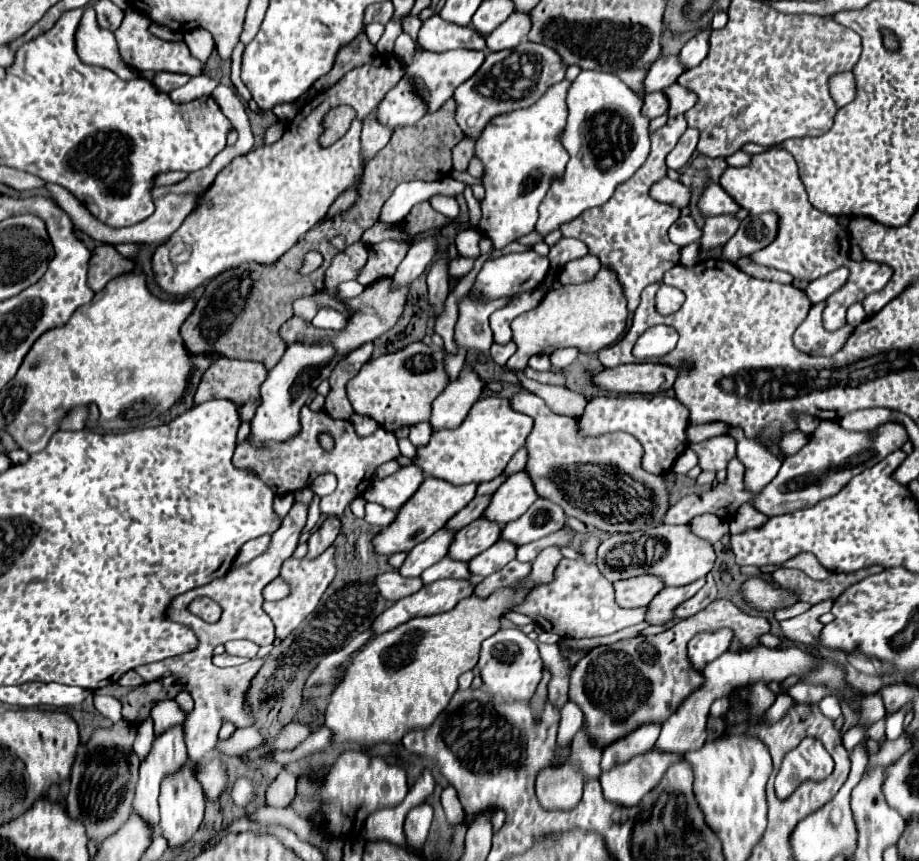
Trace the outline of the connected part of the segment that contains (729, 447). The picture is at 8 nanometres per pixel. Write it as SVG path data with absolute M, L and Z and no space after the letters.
M719 435L715 439L691 445L699 455L699 465L703 471L721 471L727 467L731 457L735 457L735 443L729 435Z

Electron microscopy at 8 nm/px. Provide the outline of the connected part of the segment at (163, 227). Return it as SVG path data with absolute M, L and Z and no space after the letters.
M247 125L247 127L239 127L239 133L237 134L239 137L237 143L235 143L233 147L225 147L205 169L195 171L195 173L189 173L189 177L187 177L185 181L181 181L181 183L177 183L177 185L173 185L173 187L155 187L155 189L153 189L153 197L155 197L154 204L156 206L154 213L151 217L147 217L145 221L141 221L141 223L137 223L137 225L133 225L133 227L123 227L123 229L107 227L107 225L103 225L101 221L93 219L93 215L89 215L89 211L85 211L85 207L81 207L81 203L77 203L77 199L73 199L73 195L69 195L69 191L65 191L63 187L47 185L47 191L49 191L49 195L53 197L53 201L59 203L59 207L63 207L63 209L69 213L69 217L71 217L71 221L73 221L73 225L75 225L77 229L81 229L83 233L87 233L89 237L93 237L93 239L97 239L97 241L101 241L101 243L111 243L111 245L123 243L123 245L117 245L115 249L117 249L125 259L133 259L133 257L137 255L137 249L139 249L137 243L167 241L167 239L179 229L179 225L183 223L187 215L192 212L197 197L201 195L201 191L205 191L205 189L213 183L215 175L217 175L225 165L229 165L229 161L233 161L233 157L239 157L239 155L245 155L245 153L251 151L251 147L254 146L254 137L251 127L249 127L249 125Z

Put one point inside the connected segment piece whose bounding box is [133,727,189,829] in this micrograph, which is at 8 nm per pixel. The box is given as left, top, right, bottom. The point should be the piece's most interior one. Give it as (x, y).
(168, 755)

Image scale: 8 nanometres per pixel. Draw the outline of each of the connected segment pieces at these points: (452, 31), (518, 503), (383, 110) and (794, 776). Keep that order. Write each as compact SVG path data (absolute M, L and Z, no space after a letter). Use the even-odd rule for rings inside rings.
M439 15L429 17L421 31L419 43L427 51L451 51L451 49L487 49L485 37L479 35L471 25L457 25L441 19Z
M525 469L517 471L517 473L509 475L507 481L495 491L491 505L485 509L483 517L505 525L505 523L521 517L537 497L539 495L533 487L529 473Z
M403 77L377 107L379 121L391 129L407 123L417 123L417 119L421 119L425 113L427 103L421 95L417 95L417 87L413 87L413 79L409 77Z
M807 737L783 759L775 777L775 795L777 799L787 799L803 781L821 781L829 777L831 771L833 759L823 743L815 737Z

